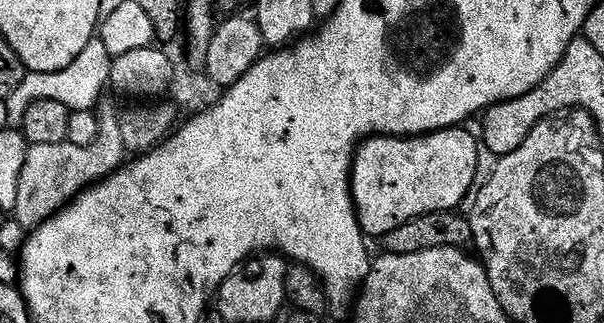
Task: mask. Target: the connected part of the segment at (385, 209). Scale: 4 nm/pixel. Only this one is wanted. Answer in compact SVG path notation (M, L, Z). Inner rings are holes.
M460 125L450 127L444 131L434 131L428 135L412 135L410 137L400 137L397 135L376 135L359 144L355 153L355 163L351 166L351 196L355 198L355 211L359 214L359 223L363 226L363 233L368 237L382 237L387 235L397 225L405 225L405 221L413 221L422 215L437 213L438 211L455 211L460 206L463 199L470 192L477 177L478 151L480 140L475 138L467 131L466 126Z

